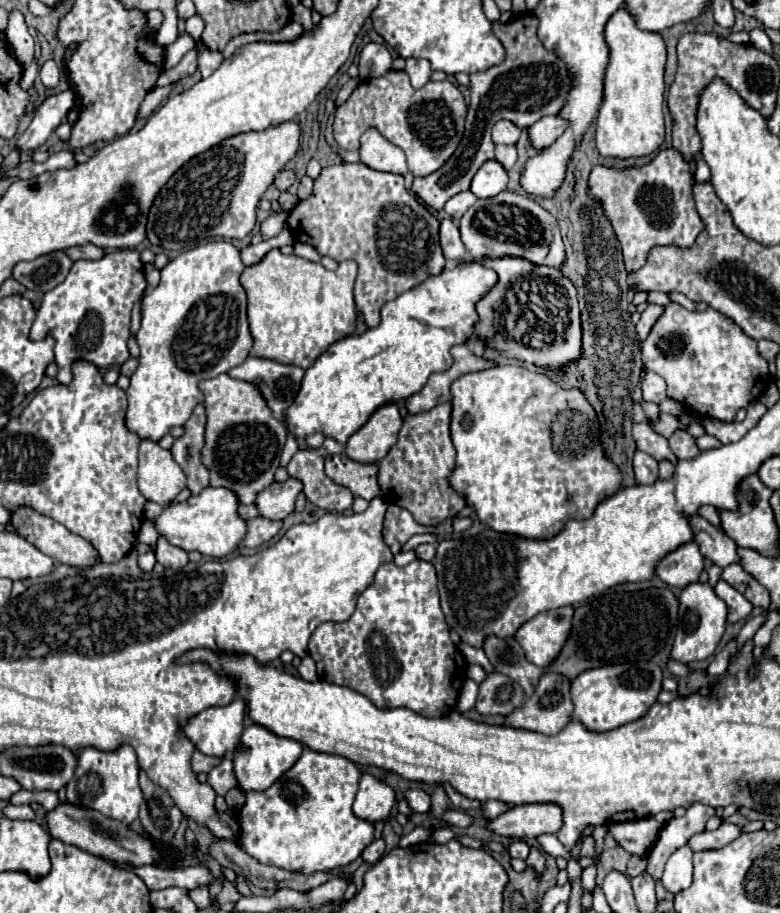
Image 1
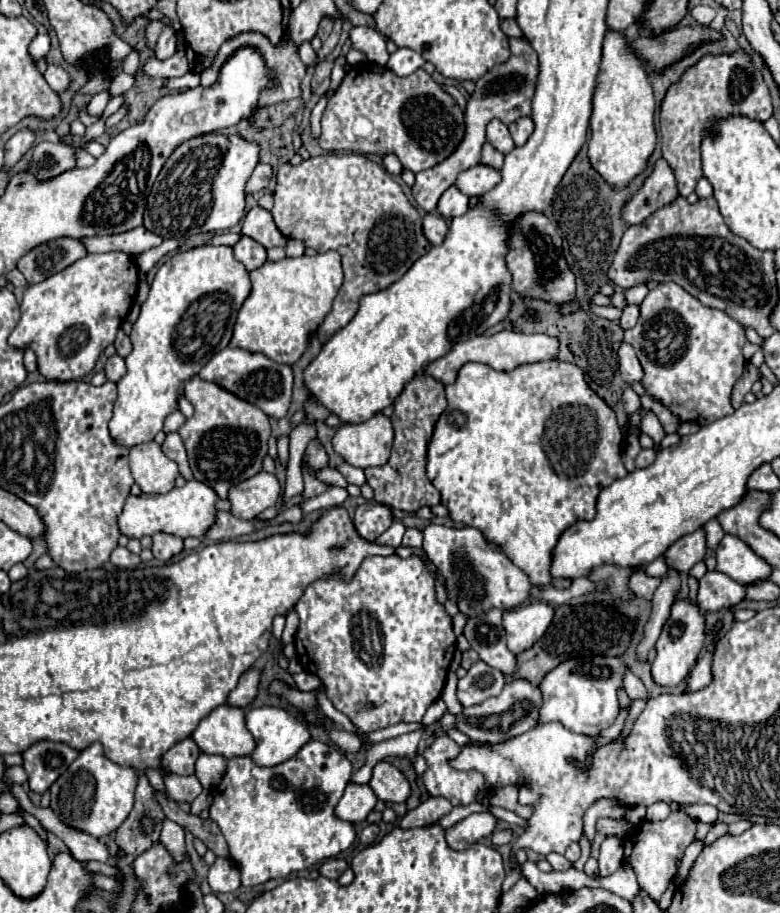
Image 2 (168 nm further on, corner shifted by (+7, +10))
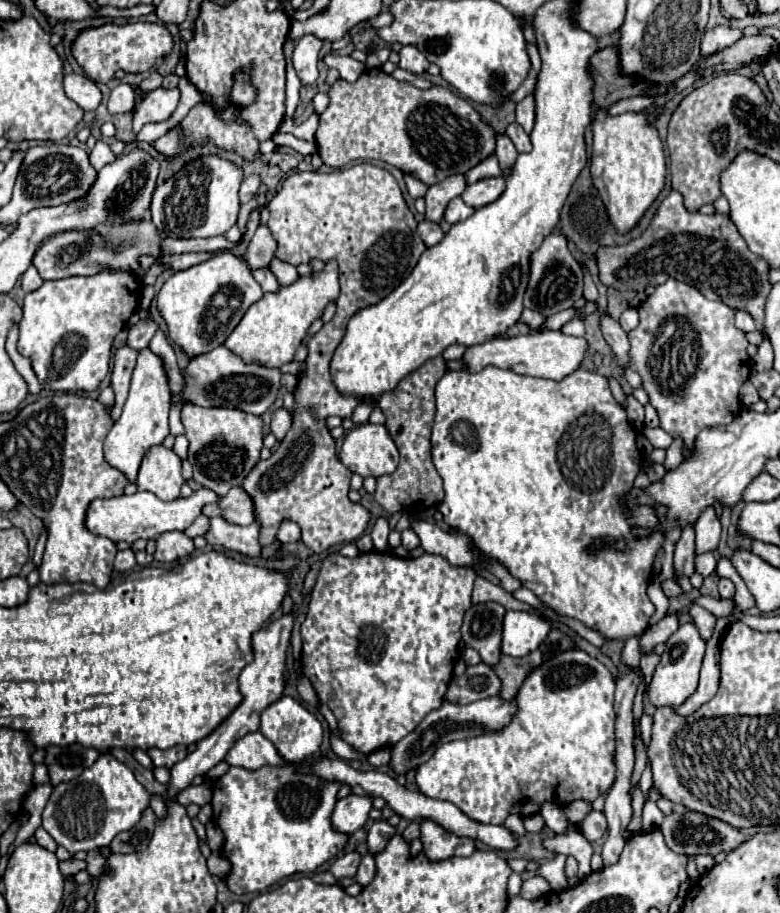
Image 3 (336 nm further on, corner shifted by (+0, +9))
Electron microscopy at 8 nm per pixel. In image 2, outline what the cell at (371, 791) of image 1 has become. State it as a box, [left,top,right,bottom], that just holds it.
[336,784,376,822]

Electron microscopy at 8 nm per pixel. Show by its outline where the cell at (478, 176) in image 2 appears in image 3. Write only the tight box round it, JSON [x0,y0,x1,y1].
[461,177,505,209]

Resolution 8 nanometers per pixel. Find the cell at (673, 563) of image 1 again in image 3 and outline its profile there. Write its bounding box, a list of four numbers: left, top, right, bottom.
[695,507,721,553]

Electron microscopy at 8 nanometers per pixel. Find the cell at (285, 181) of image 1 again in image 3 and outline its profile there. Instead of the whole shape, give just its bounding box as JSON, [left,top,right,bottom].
[239,173,261,203]

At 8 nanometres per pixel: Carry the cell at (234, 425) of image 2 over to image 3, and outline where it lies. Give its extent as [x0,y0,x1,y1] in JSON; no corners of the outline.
[181,401,265,497]

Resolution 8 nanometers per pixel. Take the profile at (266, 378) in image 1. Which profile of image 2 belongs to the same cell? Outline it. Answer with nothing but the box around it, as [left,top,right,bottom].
[198,348,292,418]

